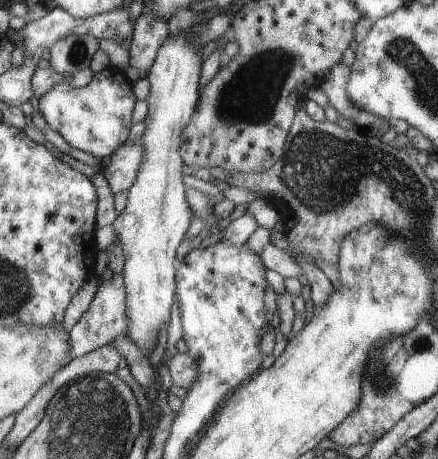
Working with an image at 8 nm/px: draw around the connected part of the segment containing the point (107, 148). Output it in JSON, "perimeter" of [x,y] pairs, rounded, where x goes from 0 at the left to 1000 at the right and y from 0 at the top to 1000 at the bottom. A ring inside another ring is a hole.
{"perimeter":[[[249,144],[212,163],[199,187],[171,192],[153,179],[130,179],[89,216],[89,242],[110,277],[135,288],[167,322],[203,331],[221,344],[251,342],[290,305],[299,248],[313,216],[299,179],[276,150]]]}

